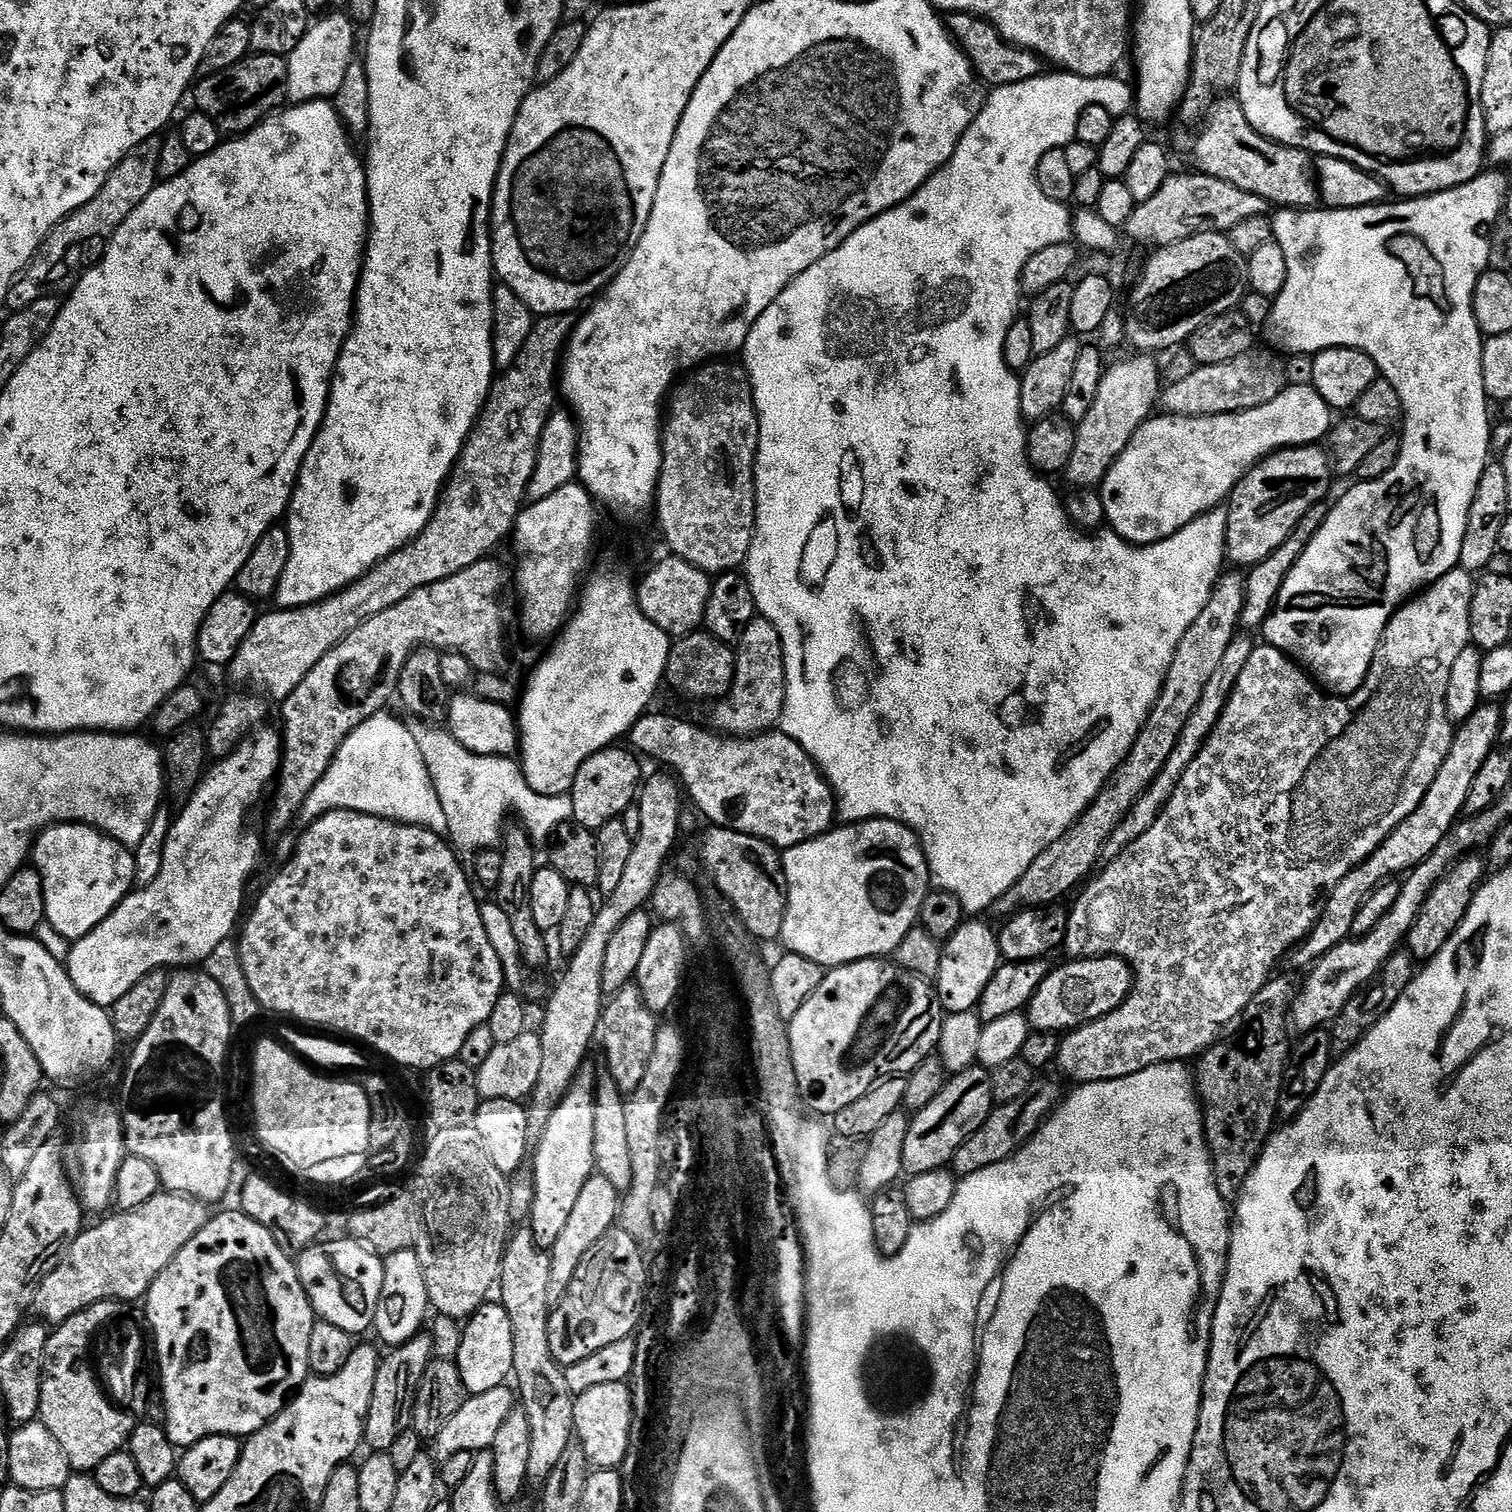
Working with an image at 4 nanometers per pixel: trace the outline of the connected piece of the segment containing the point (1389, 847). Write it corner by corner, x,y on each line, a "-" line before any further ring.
1496,702
1481,703
1474,714
1463,721
1455,729
1450,746
1450,754
1446,754
1446,760
1442,762
1442,768
1438,770
1438,778
1426,790
1426,798
1408,818
1403,820
1388,837
1350,874
1327,893
1322,904
1320,919
1317,920
1312,931
1305,940
1301,940
1290,953
1290,960
1296,964
1311,965
1323,958
1334,946
1352,936
1354,914
1362,906
1362,902
1381,884
1391,881
1393,878
1403,877
1405,874
1417,868
1423,860
1430,858
1430,854
1446,838
1446,834
1452,825
1461,819
1466,794
1470,794
1470,786
1478,774
1482,762
1497,747
1500,740
1500,704

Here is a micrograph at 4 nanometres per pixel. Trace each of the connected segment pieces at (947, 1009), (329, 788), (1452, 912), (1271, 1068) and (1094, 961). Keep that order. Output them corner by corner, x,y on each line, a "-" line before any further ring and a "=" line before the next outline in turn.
965,919
959,930
949,940
943,941
934,992
939,1007
945,1013
973,1011
979,1005
982,990
986,990
986,982
994,978
994,970
1001,966
1002,957
998,950
996,932
980,920
983,919
=
385,710
374,714
342,742
328,769
306,798
302,809
305,821
314,821
334,810
350,810
447,833
446,814
426,770
422,750
418,750
418,742
414,742
411,727
390,713
=
1469,854
1460,857
1437,880
1436,885
1428,891
1428,897
1416,921
1408,930
1406,948
1413,961
1427,962
1434,958
1434,954
1438,954
1438,950
1442,950
1442,946
1452,937
1454,930
1458,930
1462,918
1466,918
1466,910
1472,905
1476,889
1480,887
1485,876
1485,857
1480,854
=
1278,976
1269,979
1249,1002
1242,1017
1244,1029
1241,1030
1240,1037
1233,1044
1213,1044
1205,1052
1201,1052
1195,1061
1197,1064
1196,1068
1194,1067
1194,1083
1202,1109
1204,1139
1208,1141
1208,1153
1212,1159
1212,1178
1218,1186
1218,1194
1225,1198
1235,1197
1239,1193
1260,1149
1264,1147
1265,1140
1277,1123
1275,1120
1278,1120
1278,1097
1282,1092
1290,1051
1290,1039
1288,1040
1287,1034
1284,1033
1284,1020
1280,1016
1287,1014
1288,1007
1291,1006
1292,1000
1294,1004
1294,997
1298,992
1297,985
1292,985
1290,977
=
1117,956
1072,958
1061,968
1053,967
1048,977
1038,986
1034,998
1028,1003
1028,1023
1038,1032
1067,1034
1074,1028
1094,1022
1122,1006
1132,992
1134,973
1124,960

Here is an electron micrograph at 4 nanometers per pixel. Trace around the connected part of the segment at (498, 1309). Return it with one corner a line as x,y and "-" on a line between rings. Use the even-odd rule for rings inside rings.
485,1302
480,1305
477,1312
468,1317
462,1331
464,1333
462,1346
458,1350
455,1361
462,1374
465,1393
477,1396
486,1394
486,1390
501,1387
507,1381
504,1379
512,1376
512,1363
514,1362
514,1334
510,1330
510,1314
506,1314
503,1304
499,1302

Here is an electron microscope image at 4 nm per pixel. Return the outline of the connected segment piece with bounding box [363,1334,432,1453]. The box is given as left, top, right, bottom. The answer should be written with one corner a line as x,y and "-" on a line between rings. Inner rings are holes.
419,1334
405,1344
397,1344
380,1362
380,1369
374,1378
374,1394
370,1398
370,1410
364,1423
363,1443
368,1444
373,1453
388,1452
396,1444
396,1439
409,1427
412,1407
416,1401
416,1387
420,1385
422,1374
432,1356
432,1338

